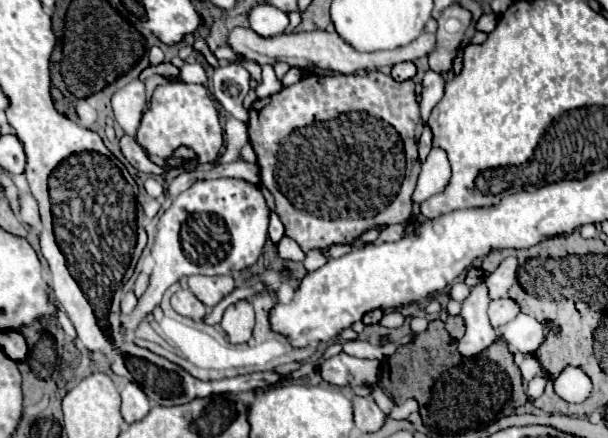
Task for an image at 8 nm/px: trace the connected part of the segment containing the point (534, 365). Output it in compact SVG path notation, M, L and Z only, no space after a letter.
M527 358L520 365L520 371L524 381L530 381L534 376L540 375L541 365L536 358Z

